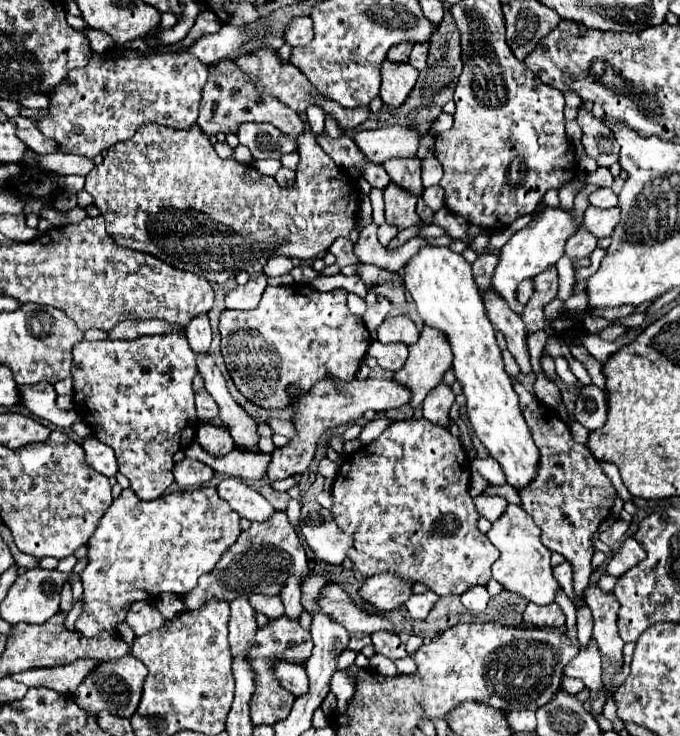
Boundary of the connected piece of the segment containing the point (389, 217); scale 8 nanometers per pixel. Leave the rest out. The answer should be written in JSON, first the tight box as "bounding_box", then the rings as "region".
{"bounding_box":[384,183,420,229],"region":[[[390,183],[384,189],[384,203],[386,203],[386,223],[396,225],[398,229],[408,229],[420,221],[416,213],[416,197],[402,189],[396,183]]]}

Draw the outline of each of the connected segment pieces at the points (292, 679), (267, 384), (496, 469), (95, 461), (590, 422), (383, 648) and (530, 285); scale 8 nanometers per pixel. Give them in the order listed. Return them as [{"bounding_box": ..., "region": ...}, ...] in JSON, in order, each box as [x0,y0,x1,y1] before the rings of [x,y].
[{"bounding_box":[274,661,308,697],"region":[[[282,661],[282,665],[278,665],[278,669],[274,669],[274,673],[276,673],[278,681],[282,681],[282,687],[286,687],[296,697],[300,697],[308,691],[308,675],[306,675],[304,667],[286,665],[286,661]]]},{"bounding_box":[220,285,370,409],"region":[[[280,285],[280,287],[266,287],[262,301],[252,311],[232,311],[226,309],[220,315],[220,335],[222,335],[222,355],[228,367],[228,373],[238,387],[238,391],[258,407],[264,409],[286,409],[292,405],[292,387],[294,397],[308,393],[316,381],[332,377],[338,381],[352,381],[358,373],[360,361],[364,359],[370,333],[362,319],[352,315],[346,307],[346,291],[334,289],[322,293],[312,285]]]},{"bounding_box":[472,457,506,485],"region":[[[494,457],[488,459],[476,459],[472,463],[472,471],[480,473],[484,479],[488,479],[492,485],[502,485],[506,483],[506,477],[502,473],[502,467],[498,465],[498,461]]]},{"bounding_box":[82,435,118,477],"region":[[[88,435],[84,439],[82,447],[86,451],[86,461],[94,471],[98,471],[98,473],[102,473],[106,477],[114,477],[118,473],[118,463],[116,463],[114,451],[108,445],[104,445],[96,437]]]},{"bounding_box":[576,385,608,431],"region":[[[596,385],[582,387],[578,391],[578,401],[576,401],[576,421],[584,425],[588,431],[596,431],[606,423],[606,413],[608,413],[608,397],[602,389]]]},{"bounding_box":[372,631,408,661],"region":[[[386,631],[374,633],[374,635],[372,635],[372,643],[374,643],[376,653],[380,653],[380,655],[392,659],[392,661],[400,659],[402,655],[408,655],[402,639],[400,639],[396,633],[386,633]]]},{"bounding_box":[518,279,534,303],"region":[[[526,279],[518,285],[518,301],[526,303],[532,297],[532,293],[534,293],[534,281],[532,279]]]}]

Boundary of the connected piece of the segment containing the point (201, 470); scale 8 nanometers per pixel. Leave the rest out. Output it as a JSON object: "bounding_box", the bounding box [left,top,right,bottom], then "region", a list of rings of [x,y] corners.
{"bounding_box":[174,457,214,487],"region":[[[184,457],[180,463],[174,465],[174,479],[180,487],[200,487],[214,477],[214,471],[196,459]]]}

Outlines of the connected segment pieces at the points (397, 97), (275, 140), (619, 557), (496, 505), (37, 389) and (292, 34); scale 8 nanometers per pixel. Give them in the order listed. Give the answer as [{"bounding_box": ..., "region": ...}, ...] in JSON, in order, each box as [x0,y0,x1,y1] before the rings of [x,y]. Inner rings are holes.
[{"bounding_box":[380,61,418,107],"region":[[[384,61],[380,69],[382,85],[380,85],[380,99],[388,107],[400,107],[408,95],[412,93],[418,71],[410,63],[392,63]]]},{"bounding_box":[238,123,298,159],"region":[[[270,123],[240,125],[238,139],[250,149],[254,159],[280,159],[286,153],[298,151],[298,143]]]},{"bounding_box":[606,537,646,577],"region":[[[628,537],[620,549],[614,553],[614,557],[608,561],[608,567],[606,567],[606,573],[614,575],[614,577],[620,577],[624,575],[628,569],[632,569],[634,565],[638,565],[646,555],[646,551],[638,545],[638,541],[634,537]]]},{"bounding_box":[474,495,508,521],"region":[[[480,495],[480,497],[476,497],[474,499],[474,503],[476,503],[476,509],[478,509],[478,513],[482,515],[482,517],[486,517],[488,521],[496,521],[504,511],[506,511],[506,507],[508,507],[508,501],[504,499],[504,497],[494,497],[494,495]]]},{"bounding_box":[20,383,78,429],"region":[[[42,383],[42,385],[26,385],[26,389],[20,387],[22,393],[22,405],[30,409],[40,419],[46,419],[48,423],[56,427],[68,429],[72,423],[76,423],[78,415],[68,415],[66,411],[58,409],[56,405],[56,391],[54,385]]]},{"bounding_box":[284,17,312,47],"region":[[[294,17],[286,27],[284,27],[284,41],[292,47],[296,45],[308,45],[312,41],[312,21],[310,17]]]}]

